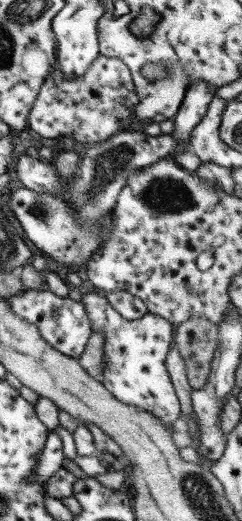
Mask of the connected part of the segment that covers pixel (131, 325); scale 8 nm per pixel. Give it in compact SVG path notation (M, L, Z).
M101 292L82 293L80 302L87 314L92 332L103 334L102 357L107 364L100 381L103 388L107 389L115 400L144 409L161 423L173 423L180 415L180 405L164 362L172 354L170 347L174 325L149 313L134 321L123 319Z

